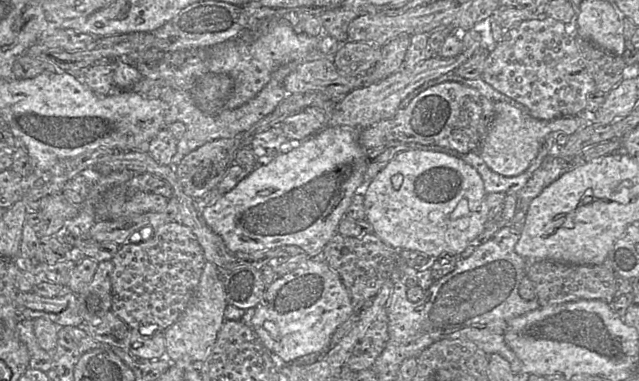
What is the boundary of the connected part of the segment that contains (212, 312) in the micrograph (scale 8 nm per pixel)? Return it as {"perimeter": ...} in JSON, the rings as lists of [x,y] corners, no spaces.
{"perimeter":[[[206,261],[199,283],[185,310],[175,323],[164,331],[165,354],[170,364],[179,360],[191,363],[203,362],[208,358],[224,322],[227,305],[219,269],[215,264]]]}

